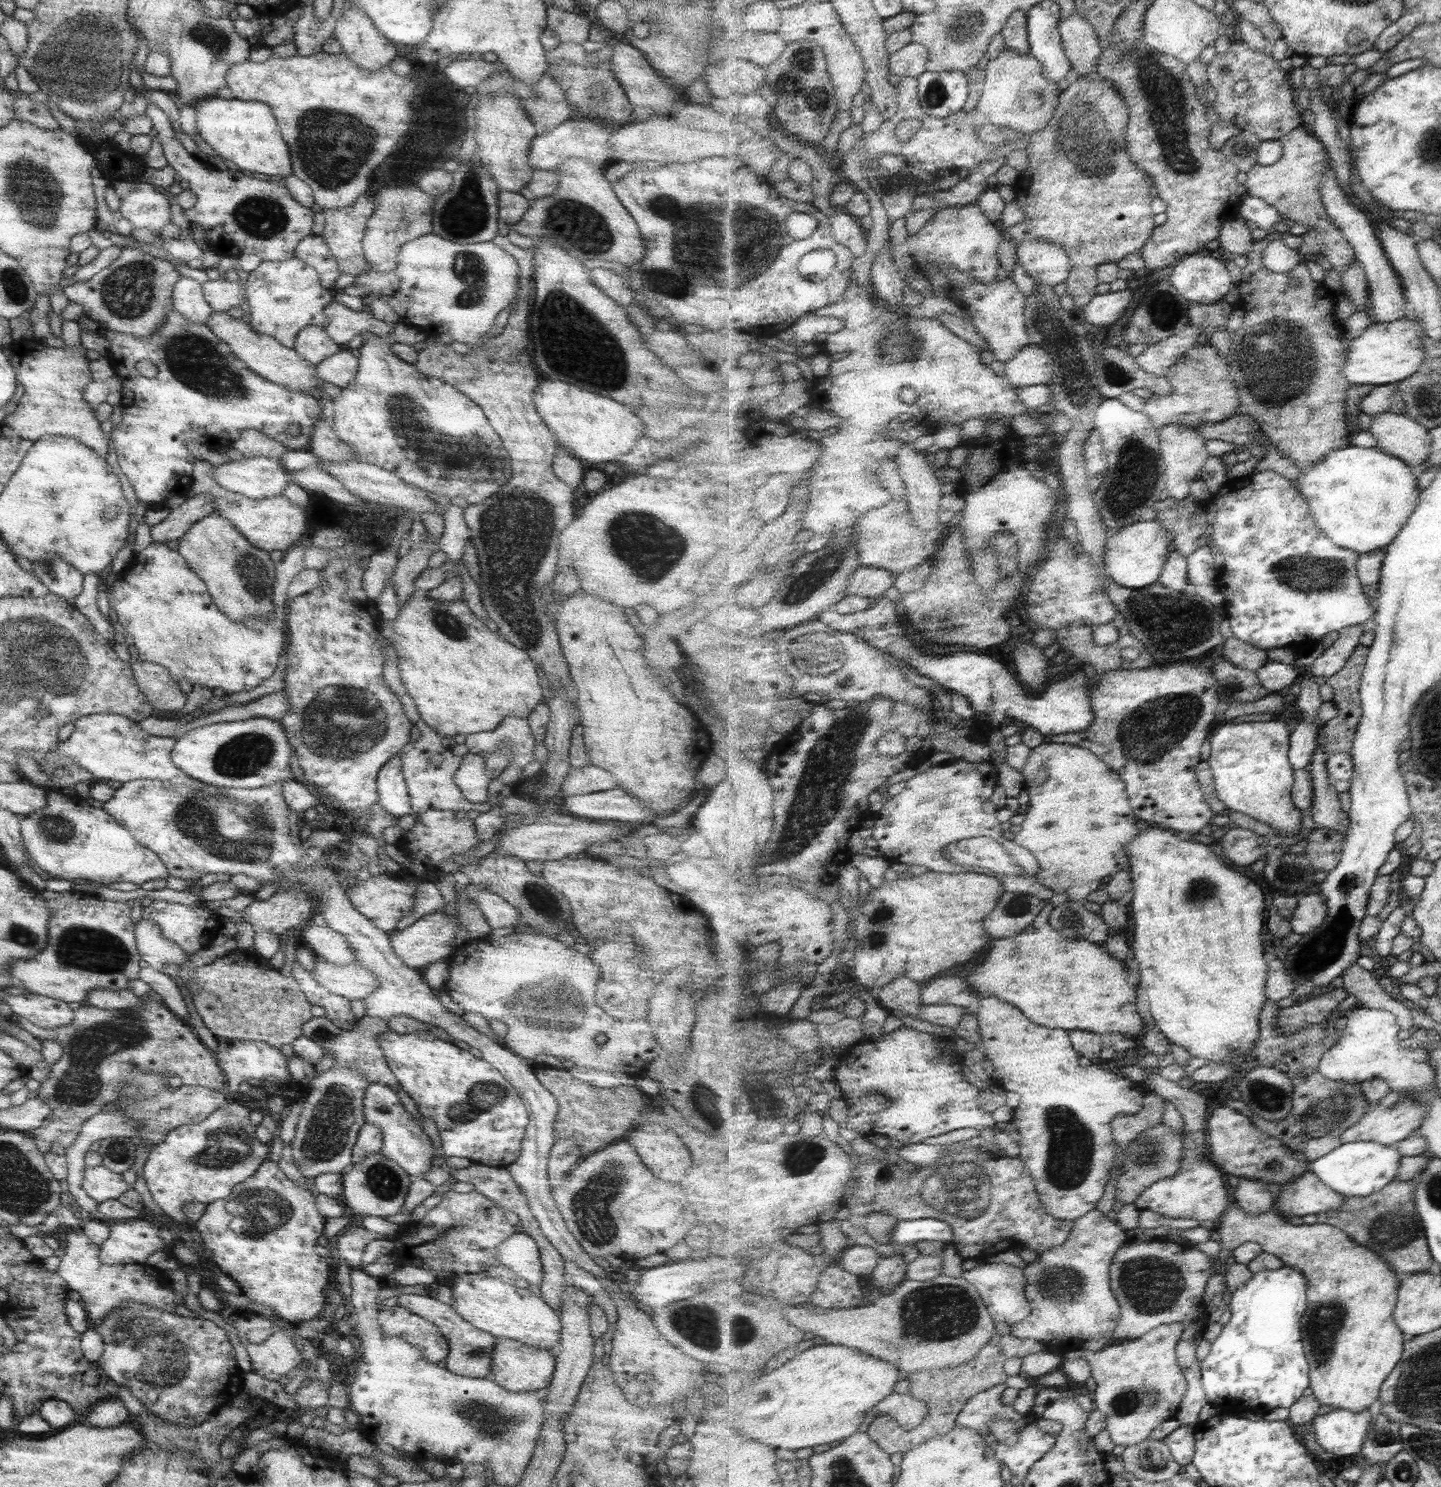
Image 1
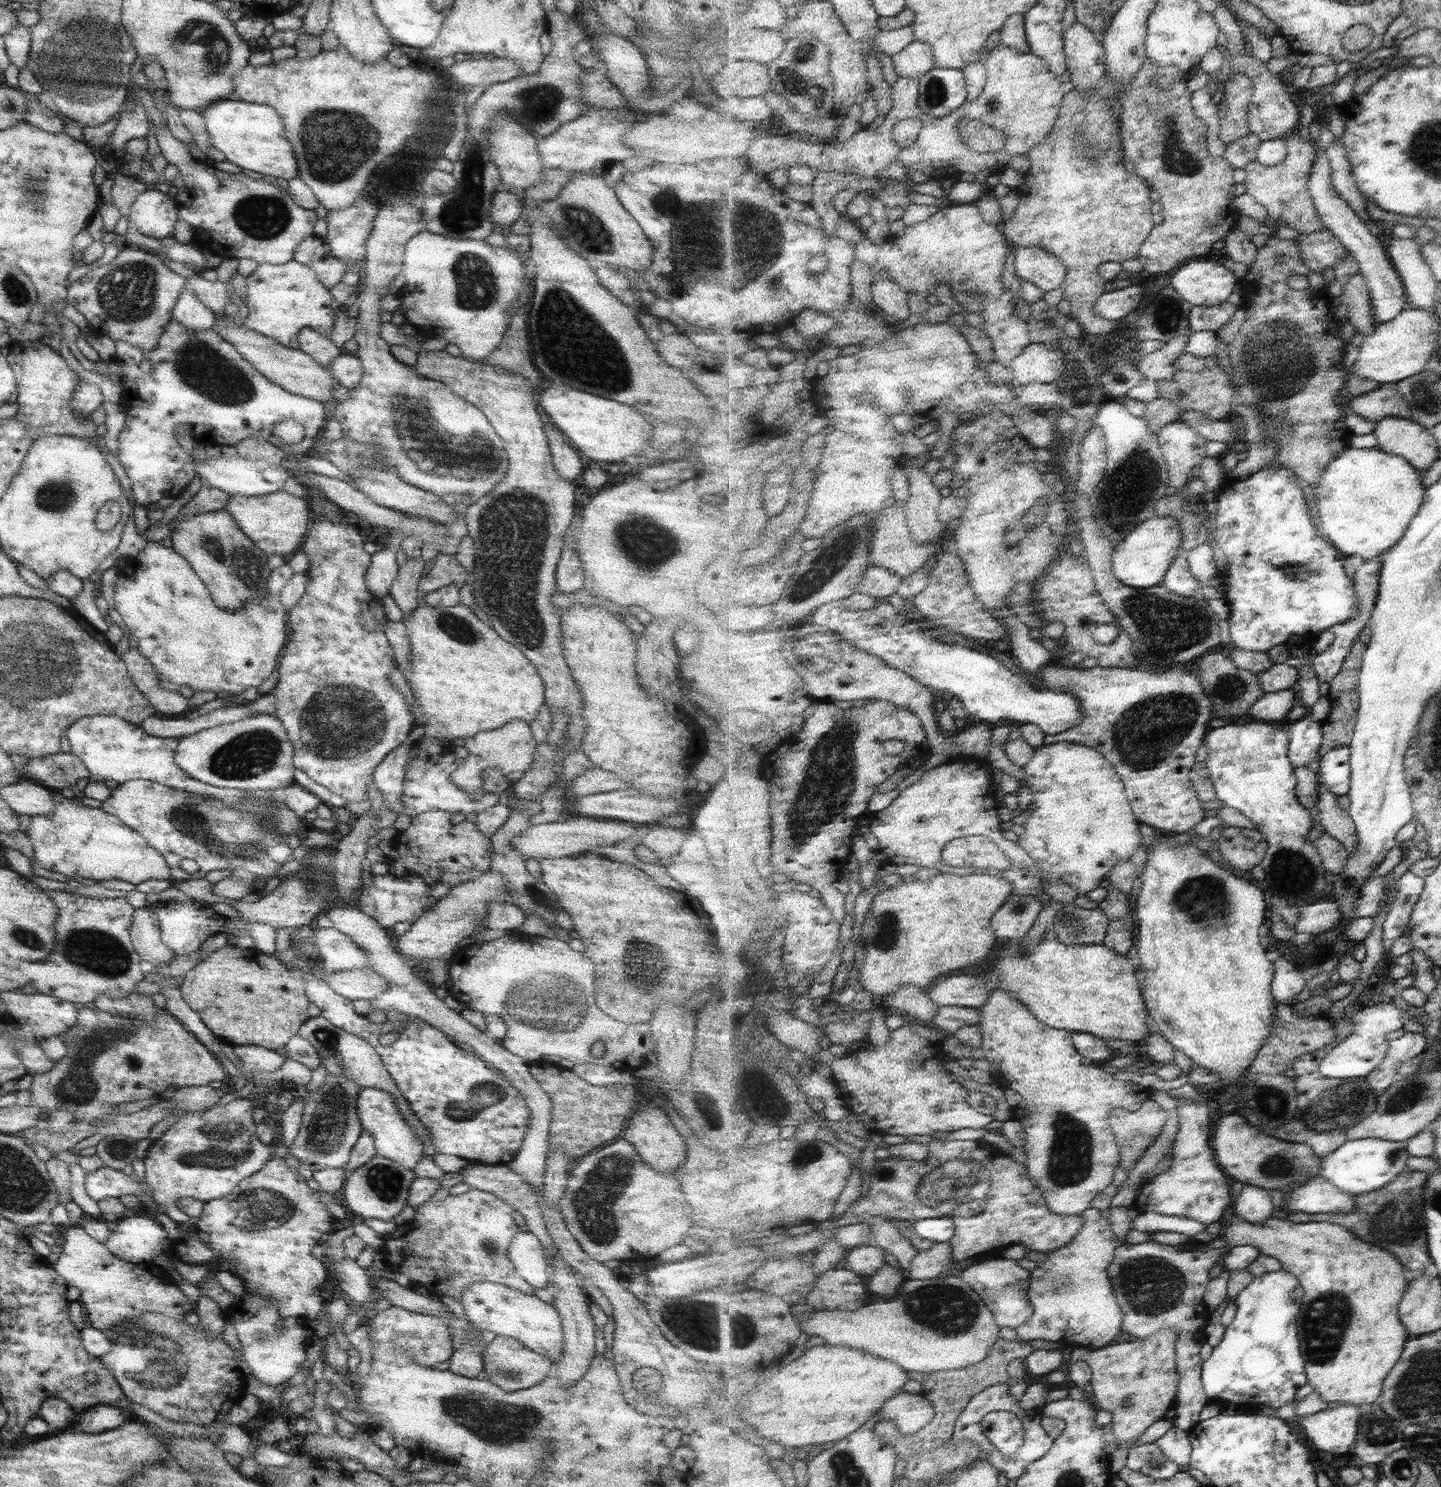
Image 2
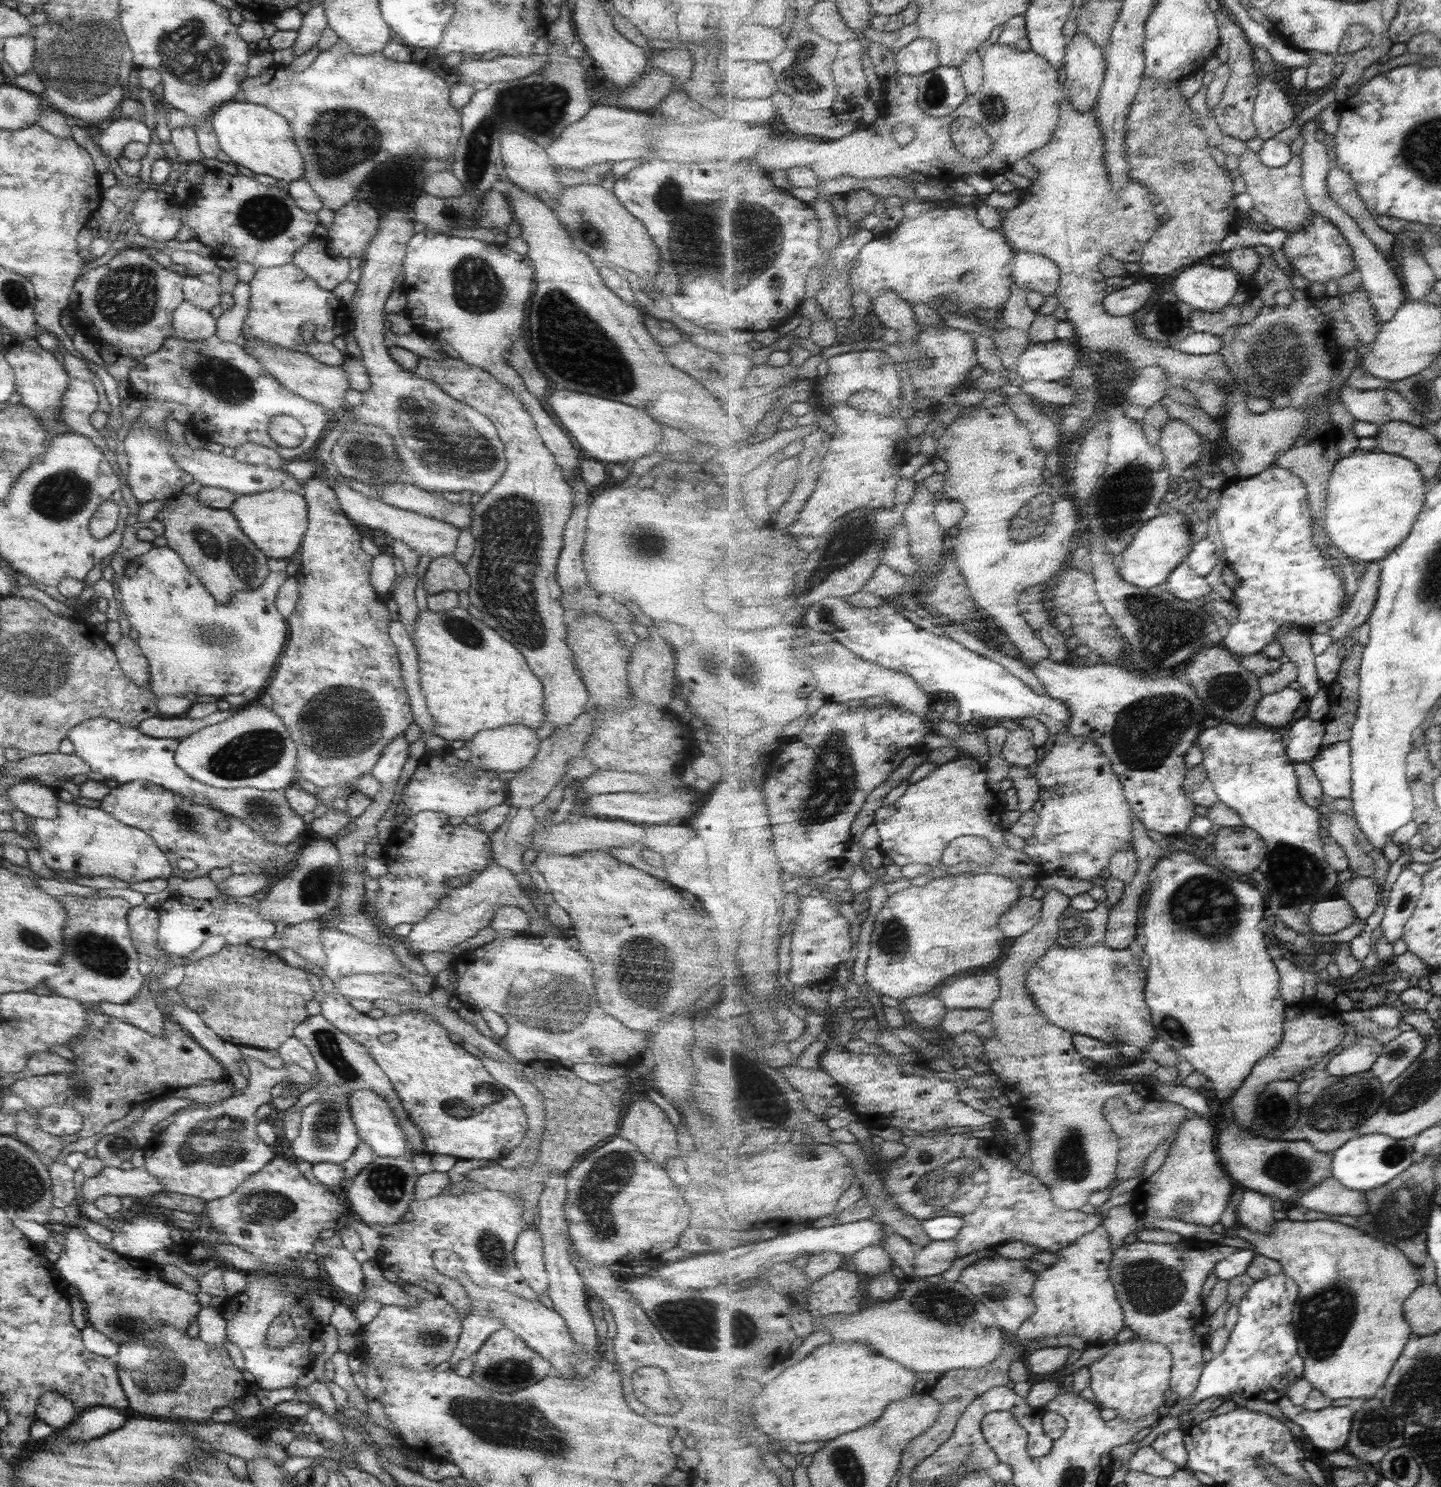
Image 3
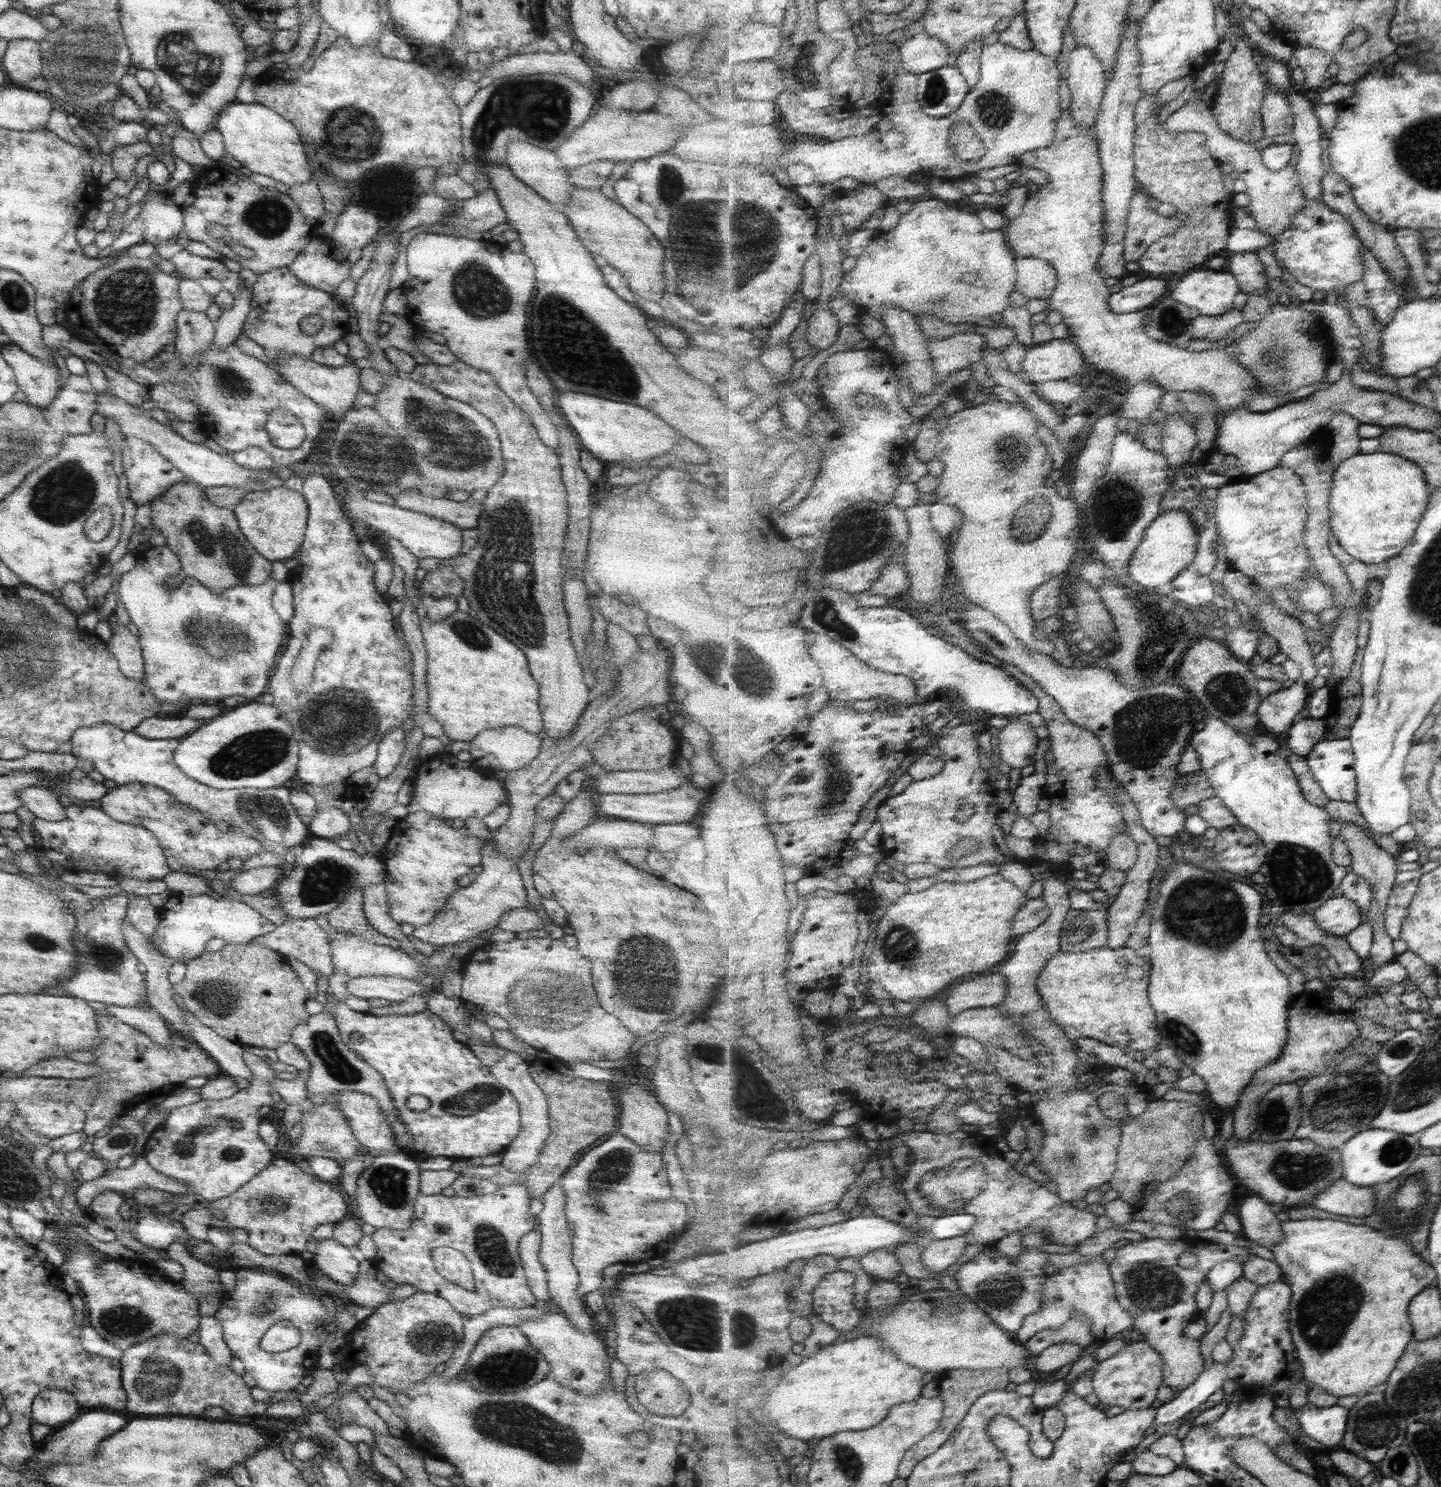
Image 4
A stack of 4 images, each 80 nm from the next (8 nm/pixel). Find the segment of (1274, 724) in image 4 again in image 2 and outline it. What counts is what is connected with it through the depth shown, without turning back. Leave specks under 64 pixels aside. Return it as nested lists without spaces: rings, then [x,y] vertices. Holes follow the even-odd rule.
[[[1292,688],[1265,693],[1250,707],[1249,717],[1267,723],[1287,723],[1287,716],[1295,706],[1295,698],[1297,696]]]

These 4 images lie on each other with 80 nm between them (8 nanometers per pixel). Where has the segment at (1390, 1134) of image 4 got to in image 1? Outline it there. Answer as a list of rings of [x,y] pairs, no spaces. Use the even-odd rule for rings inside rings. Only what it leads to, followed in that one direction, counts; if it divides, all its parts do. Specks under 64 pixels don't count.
[[[1373,1141],[1342,1143],[1327,1156],[1310,1161],[1310,1170],[1317,1173],[1325,1184],[1346,1197],[1369,1196],[1383,1190],[1398,1178],[1403,1157],[1403,1153],[1394,1145],[1385,1146]]]

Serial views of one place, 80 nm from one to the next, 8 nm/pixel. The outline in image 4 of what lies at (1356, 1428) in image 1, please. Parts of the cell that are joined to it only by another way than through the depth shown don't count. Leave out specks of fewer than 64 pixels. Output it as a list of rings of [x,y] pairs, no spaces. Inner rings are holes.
[[[1307,1403],[1293,1409],[1302,1430],[1328,1448],[1340,1448],[1349,1420],[1350,1409],[1335,1405],[1320,1407]]]

